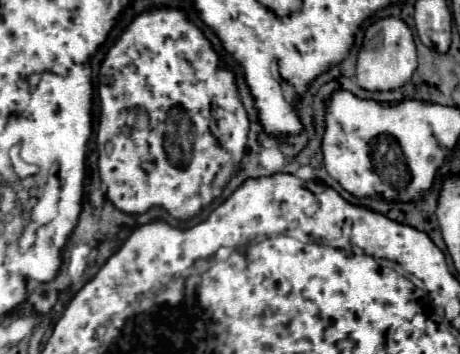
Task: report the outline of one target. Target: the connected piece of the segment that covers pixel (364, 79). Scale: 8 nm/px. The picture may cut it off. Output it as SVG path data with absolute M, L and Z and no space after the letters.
M383 18L371 24L365 32L363 46L357 54L357 84L363 90L387 92L405 86L417 72L417 52L409 26L399 18Z

